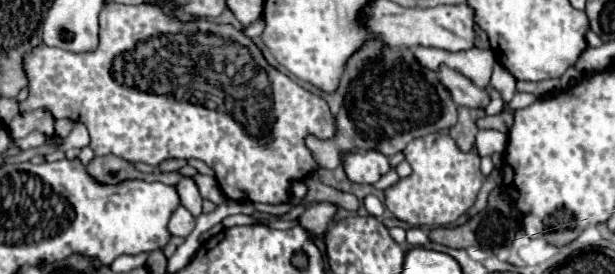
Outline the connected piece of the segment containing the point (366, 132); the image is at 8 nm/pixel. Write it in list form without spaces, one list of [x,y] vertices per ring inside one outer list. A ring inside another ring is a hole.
[[[384,46],[384,64],[368,66],[364,76],[354,82],[346,104],[336,116],[338,132],[332,140],[306,136],[306,146],[314,152],[322,168],[336,168],[340,150],[376,150],[384,156],[402,152],[418,136],[446,130],[458,120],[456,104],[436,74],[422,68],[410,50]],[[376,108],[376,112],[374,112]]]

